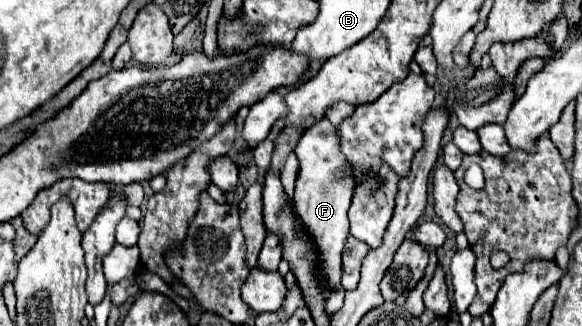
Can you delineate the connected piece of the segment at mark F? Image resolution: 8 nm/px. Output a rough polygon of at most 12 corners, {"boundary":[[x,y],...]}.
{"boundary":[[329,120],[303,132],[293,210],[319,246],[319,278],[341,288],[353,198]]}

